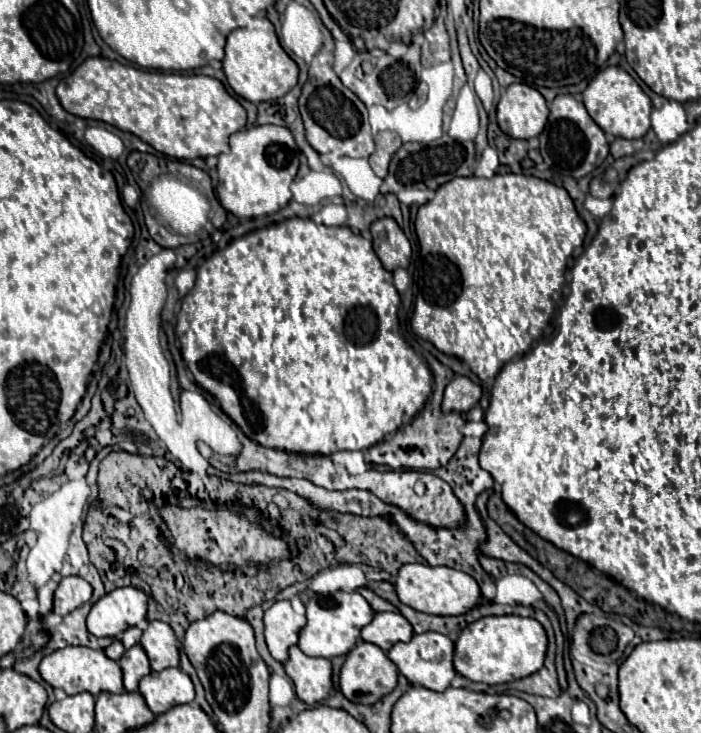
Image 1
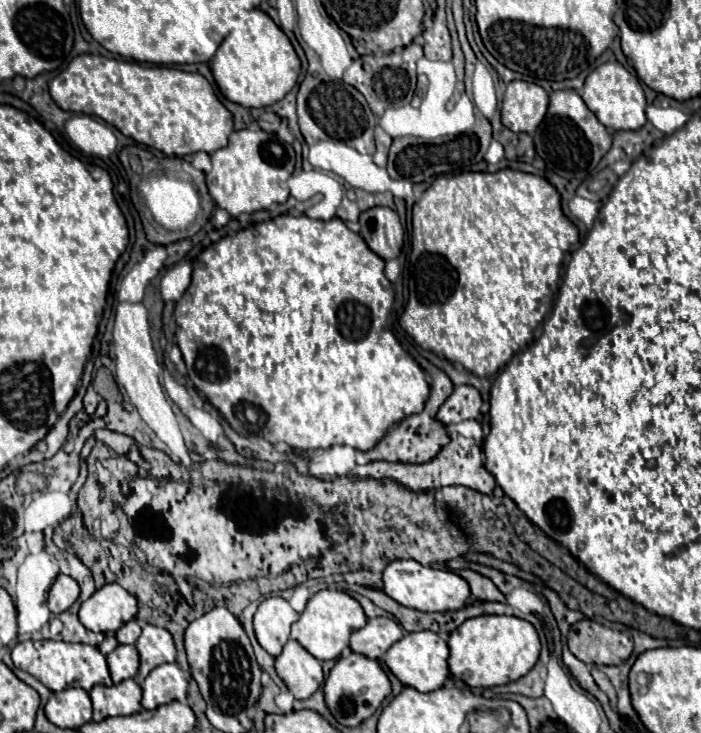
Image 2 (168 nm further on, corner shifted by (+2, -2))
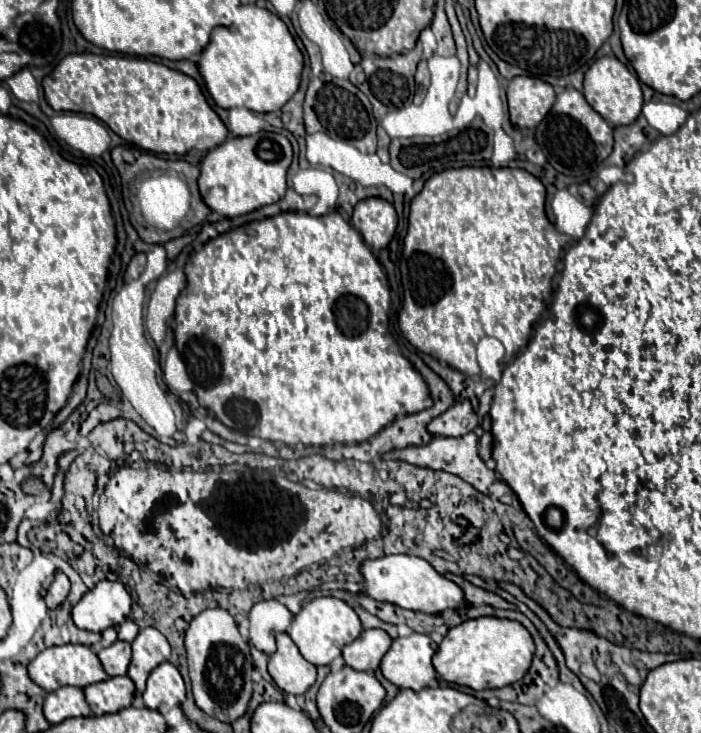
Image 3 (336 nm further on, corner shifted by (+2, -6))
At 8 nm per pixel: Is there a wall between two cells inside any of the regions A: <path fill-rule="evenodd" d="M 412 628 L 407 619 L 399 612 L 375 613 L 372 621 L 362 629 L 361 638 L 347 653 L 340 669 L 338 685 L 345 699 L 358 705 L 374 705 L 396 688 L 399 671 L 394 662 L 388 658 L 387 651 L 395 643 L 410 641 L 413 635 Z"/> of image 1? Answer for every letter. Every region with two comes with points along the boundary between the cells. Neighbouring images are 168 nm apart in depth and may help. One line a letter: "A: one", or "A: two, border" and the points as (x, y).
A: two, border (361, 639), (377, 644), (386, 652)

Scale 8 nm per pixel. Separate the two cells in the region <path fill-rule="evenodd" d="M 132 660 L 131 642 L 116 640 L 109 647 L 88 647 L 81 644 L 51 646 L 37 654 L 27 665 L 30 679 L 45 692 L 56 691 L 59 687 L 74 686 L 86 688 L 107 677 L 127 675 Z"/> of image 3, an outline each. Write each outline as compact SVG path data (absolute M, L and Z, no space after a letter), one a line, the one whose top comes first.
M116 640L109 647L98 647L96 652L109 677L127 675L132 660L131 642Z
M64 644L51 646L37 654L37 657L27 665L30 679L42 687L45 692L56 691L59 687L74 686L86 688L91 683L99 683L109 677L97 657L94 647L81 644Z

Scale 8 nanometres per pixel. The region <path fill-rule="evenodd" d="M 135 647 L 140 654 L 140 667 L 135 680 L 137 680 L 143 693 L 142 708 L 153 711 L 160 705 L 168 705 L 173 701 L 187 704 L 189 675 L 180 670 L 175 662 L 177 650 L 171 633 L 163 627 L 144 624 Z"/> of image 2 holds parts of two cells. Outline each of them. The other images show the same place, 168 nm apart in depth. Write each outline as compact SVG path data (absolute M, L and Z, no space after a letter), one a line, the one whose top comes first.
M144 624L140 637L136 640L136 650L140 654L140 667L135 680L142 683L152 669L164 663L176 663L177 654L174 638L163 627Z
M176 663L158 665L139 683L143 693L142 708L153 711L173 701L187 704L188 681L189 675L180 670Z

